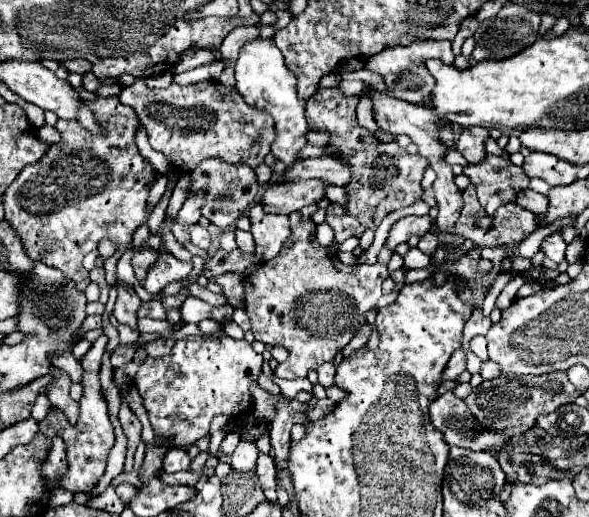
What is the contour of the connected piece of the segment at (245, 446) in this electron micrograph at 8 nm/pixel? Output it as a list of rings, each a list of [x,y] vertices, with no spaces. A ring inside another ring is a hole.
[[[240,441],[236,451],[232,453],[232,467],[236,471],[242,471],[242,473],[254,473],[256,469],[256,461],[258,461],[258,449],[254,443],[248,443],[248,441]],[[252,465],[252,469],[250,469]]]

